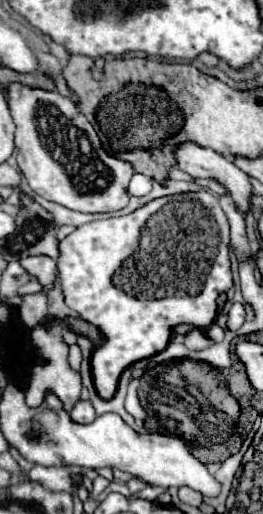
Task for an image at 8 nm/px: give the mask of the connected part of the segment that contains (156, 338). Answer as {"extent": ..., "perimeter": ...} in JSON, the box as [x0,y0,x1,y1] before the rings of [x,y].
{"extent":[57,191,233,399],"perimeter":[[[207,191],[155,199],[125,217],[111,217],[105,221],[81,225],[63,241],[59,241],[57,277],[65,305],[77,311],[81,319],[95,325],[103,333],[103,343],[91,353],[91,373],[101,399],[113,397],[123,369],[127,369],[135,361],[163,351],[169,343],[173,327],[189,323],[203,329],[215,321],[217,297],[221,291],[229,291],[229,287],[233,285],[227,253],[229,223],[223,209],[219,209],[217,197]]]}

